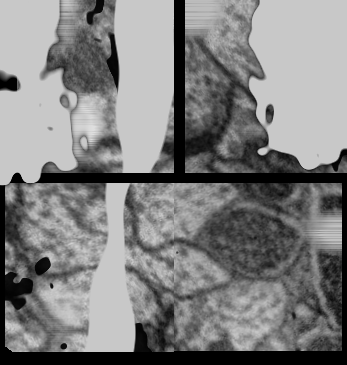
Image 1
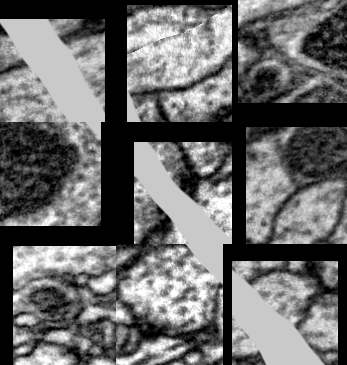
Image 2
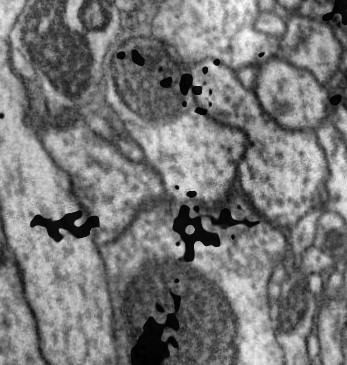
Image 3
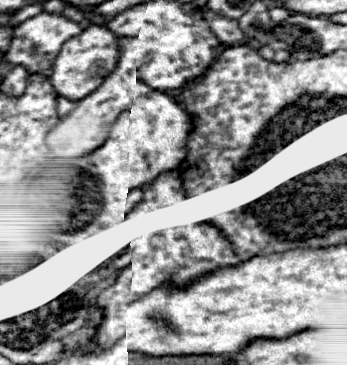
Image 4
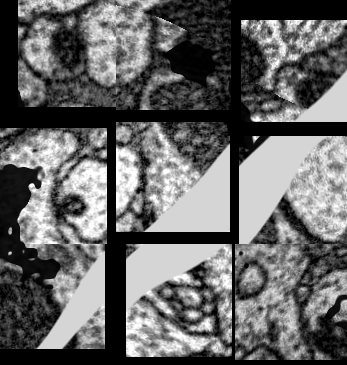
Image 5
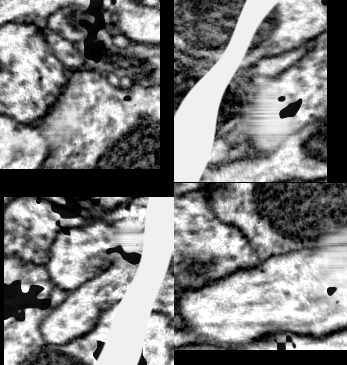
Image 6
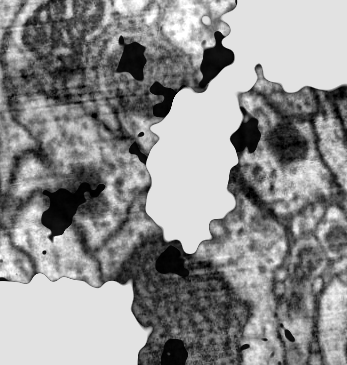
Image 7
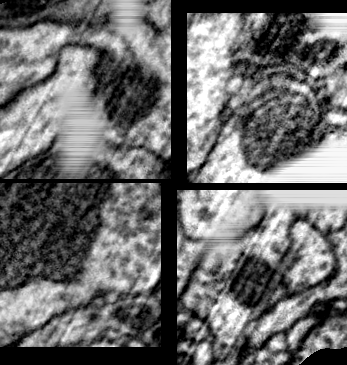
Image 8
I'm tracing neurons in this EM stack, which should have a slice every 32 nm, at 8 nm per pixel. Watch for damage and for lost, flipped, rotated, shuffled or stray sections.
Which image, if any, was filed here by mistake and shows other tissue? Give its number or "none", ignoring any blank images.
5

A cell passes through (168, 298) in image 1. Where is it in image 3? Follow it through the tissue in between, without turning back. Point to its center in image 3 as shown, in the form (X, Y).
(246, 76)

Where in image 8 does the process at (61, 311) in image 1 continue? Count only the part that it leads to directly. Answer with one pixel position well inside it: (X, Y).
(310, 260)

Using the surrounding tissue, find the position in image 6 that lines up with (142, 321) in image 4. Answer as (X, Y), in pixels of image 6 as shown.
(303, 149)

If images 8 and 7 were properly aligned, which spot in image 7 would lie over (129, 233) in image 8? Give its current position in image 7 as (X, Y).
(228, 236)

